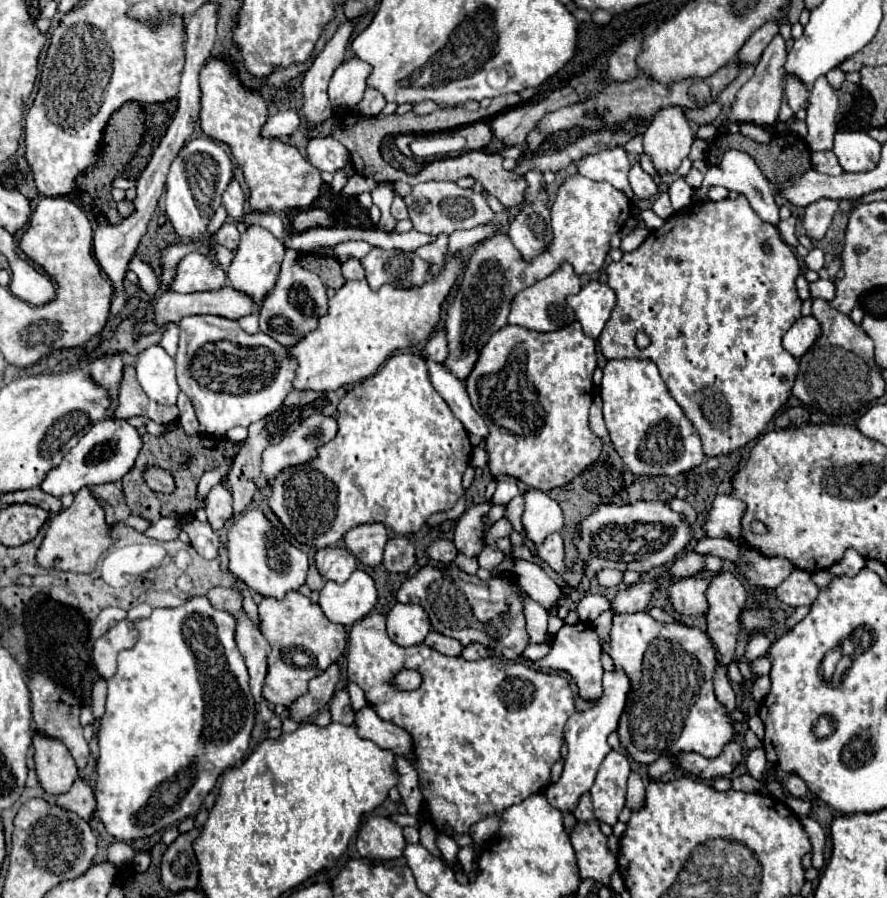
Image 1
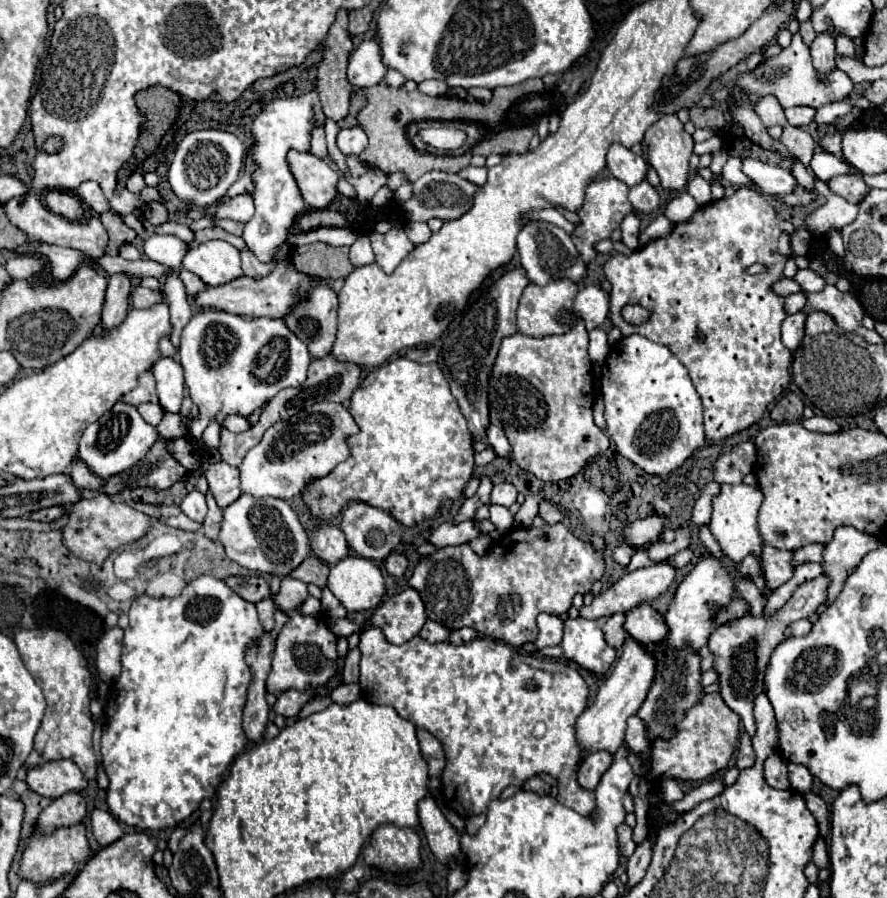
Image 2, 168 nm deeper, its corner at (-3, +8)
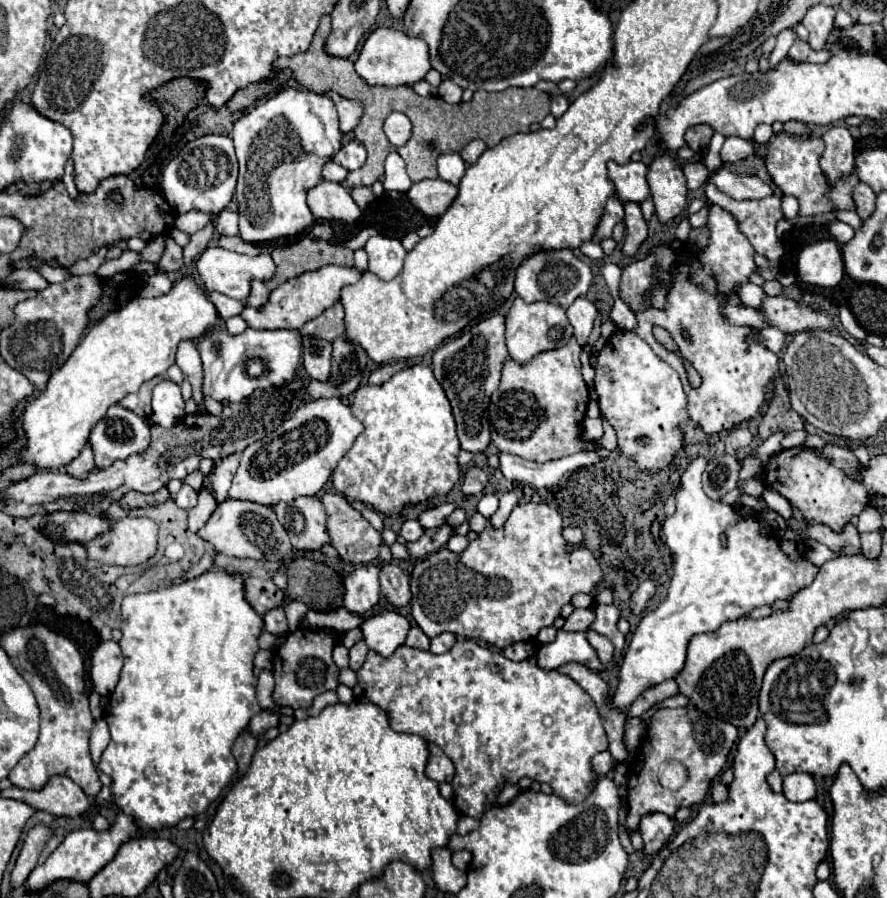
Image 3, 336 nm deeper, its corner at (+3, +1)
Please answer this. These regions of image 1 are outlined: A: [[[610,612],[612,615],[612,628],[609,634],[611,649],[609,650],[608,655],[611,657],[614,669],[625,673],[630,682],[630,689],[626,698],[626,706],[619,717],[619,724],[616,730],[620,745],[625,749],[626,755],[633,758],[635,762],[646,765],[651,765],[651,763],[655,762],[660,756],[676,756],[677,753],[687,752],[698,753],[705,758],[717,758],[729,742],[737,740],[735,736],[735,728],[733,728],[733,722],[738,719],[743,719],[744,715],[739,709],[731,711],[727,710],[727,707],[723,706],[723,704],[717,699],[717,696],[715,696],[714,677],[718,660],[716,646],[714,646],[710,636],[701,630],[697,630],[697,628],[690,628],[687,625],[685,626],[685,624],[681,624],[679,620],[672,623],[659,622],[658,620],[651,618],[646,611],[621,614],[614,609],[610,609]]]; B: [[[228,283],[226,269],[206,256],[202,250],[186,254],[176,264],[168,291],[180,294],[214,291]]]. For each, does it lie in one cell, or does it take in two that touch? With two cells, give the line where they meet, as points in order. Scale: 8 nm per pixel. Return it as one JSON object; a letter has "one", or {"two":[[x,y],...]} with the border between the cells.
{"A":"one","B":"one"}

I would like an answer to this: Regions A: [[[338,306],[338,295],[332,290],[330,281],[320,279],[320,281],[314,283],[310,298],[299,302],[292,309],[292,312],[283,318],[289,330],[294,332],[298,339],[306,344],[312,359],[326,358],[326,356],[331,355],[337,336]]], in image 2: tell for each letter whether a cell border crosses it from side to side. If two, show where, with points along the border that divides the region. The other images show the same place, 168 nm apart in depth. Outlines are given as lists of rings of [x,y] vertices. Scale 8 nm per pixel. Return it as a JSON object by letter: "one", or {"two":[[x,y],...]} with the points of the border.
{"A":"one"}

